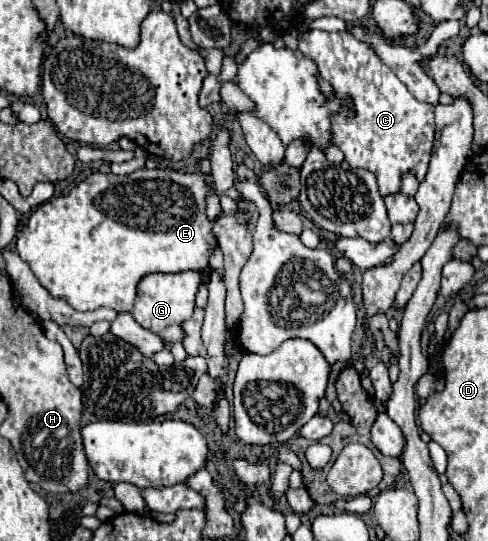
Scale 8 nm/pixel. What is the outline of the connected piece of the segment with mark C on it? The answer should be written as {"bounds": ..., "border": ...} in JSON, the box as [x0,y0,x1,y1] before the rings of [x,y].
{"bounds":[300,31,434,197],"border":[[[306,31],[300,39],[300,51],[316,63],[320,77],[334,87],[338,99],[352,105],[354,115],[336,113],[330,119],[330,141],[344,153],[346,163],[374,173],[382,197],[400,193],[402,175],[408,171],[422,181],[434,147],[434,105],[418,101],[374,49],[350,31]]]}

